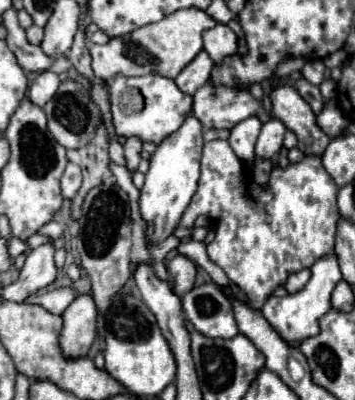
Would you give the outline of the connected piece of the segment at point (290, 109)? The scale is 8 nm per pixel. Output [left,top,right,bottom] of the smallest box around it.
[271,85,331,157]

